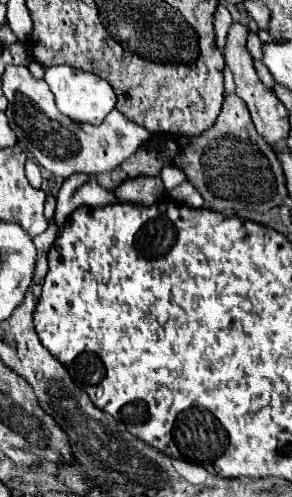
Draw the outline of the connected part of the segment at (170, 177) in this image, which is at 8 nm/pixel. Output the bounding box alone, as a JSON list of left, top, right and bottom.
[160,164,186,192]

